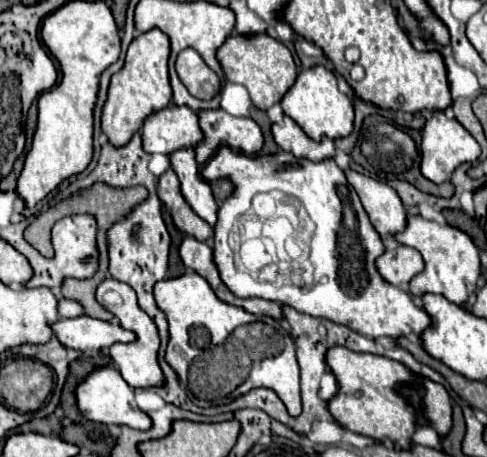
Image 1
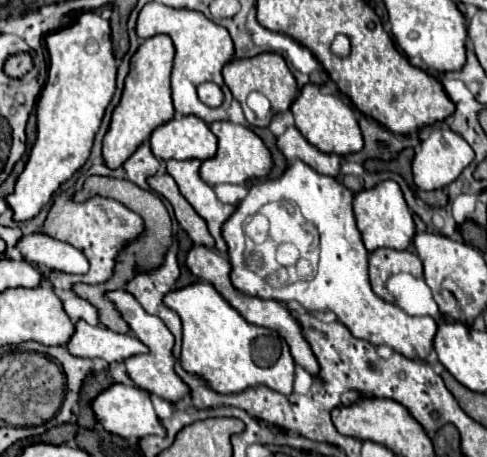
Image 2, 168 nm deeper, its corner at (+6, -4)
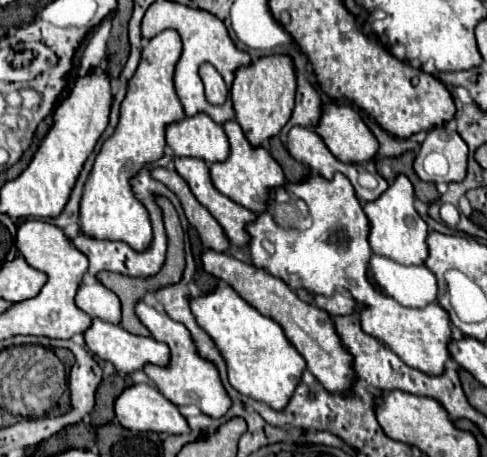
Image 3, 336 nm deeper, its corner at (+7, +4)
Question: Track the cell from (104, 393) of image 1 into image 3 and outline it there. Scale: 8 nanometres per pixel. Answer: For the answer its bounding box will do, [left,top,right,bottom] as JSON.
[115,384,189,434]

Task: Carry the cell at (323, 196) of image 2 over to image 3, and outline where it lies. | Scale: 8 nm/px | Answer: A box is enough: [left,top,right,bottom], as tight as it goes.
[245,172,449,374]

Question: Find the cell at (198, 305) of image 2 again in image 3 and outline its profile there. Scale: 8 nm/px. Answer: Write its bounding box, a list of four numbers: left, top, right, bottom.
[189,284,305,410]

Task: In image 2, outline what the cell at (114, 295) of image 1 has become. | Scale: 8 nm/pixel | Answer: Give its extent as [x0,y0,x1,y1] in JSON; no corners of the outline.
[108,290,190,402]

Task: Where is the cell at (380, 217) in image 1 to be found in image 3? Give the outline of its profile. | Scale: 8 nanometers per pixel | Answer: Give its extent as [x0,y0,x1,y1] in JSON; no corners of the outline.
[363,176,427,264]

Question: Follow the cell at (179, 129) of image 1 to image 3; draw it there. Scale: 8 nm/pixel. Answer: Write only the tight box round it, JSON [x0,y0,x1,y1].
[165,114,229,164]

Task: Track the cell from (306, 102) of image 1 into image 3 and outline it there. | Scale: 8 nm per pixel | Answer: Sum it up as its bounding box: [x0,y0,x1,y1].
[313,102,377,164]

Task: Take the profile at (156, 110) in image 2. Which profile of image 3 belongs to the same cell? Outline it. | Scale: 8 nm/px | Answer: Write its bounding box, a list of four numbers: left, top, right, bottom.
[79,30,185,250]

